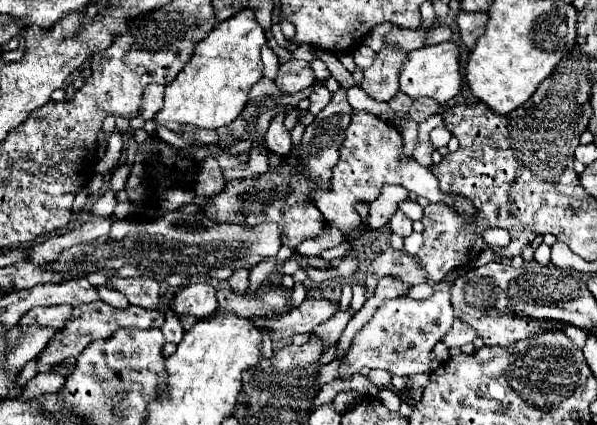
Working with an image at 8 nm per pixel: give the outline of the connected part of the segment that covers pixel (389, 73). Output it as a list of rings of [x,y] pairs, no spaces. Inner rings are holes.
[[[389,45],[377,53],[375,63],[365,69],[365,81],[359,85],[377,101],[389,101],[399,91],[399,75],[407,61],[407,51]]]

